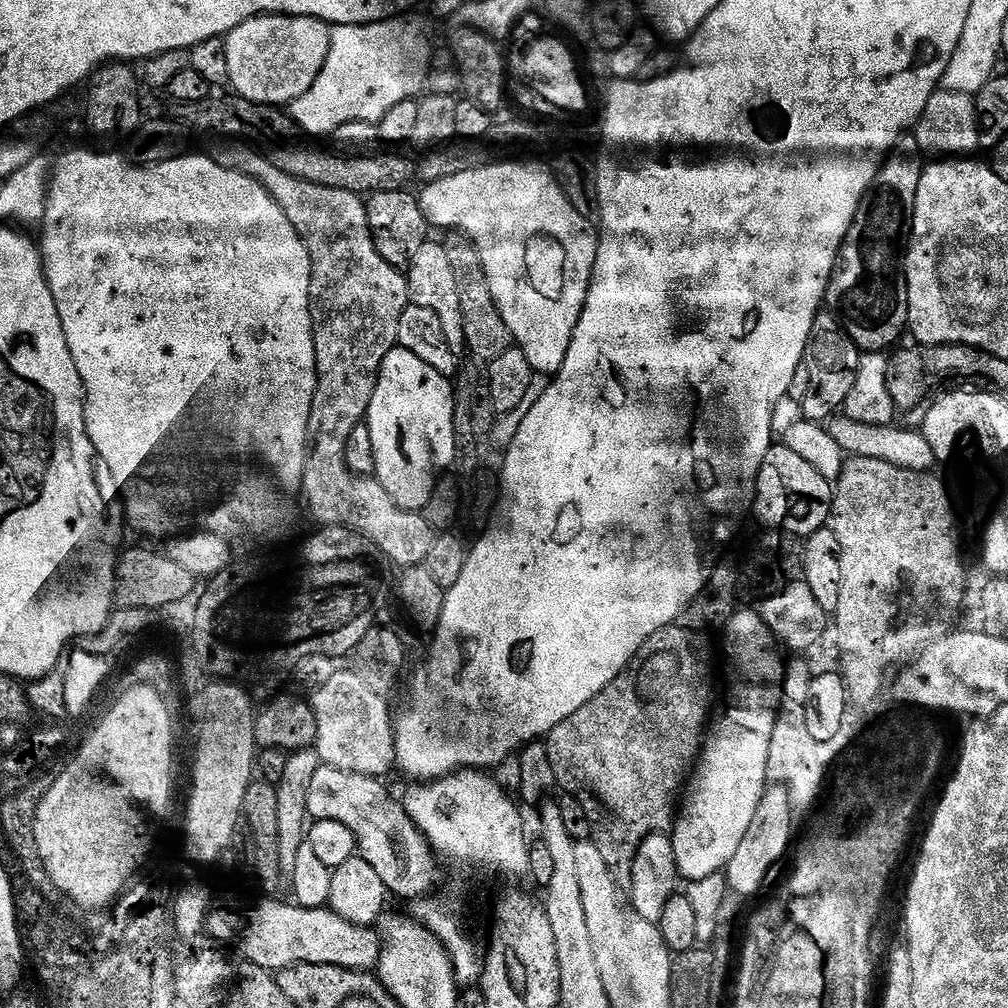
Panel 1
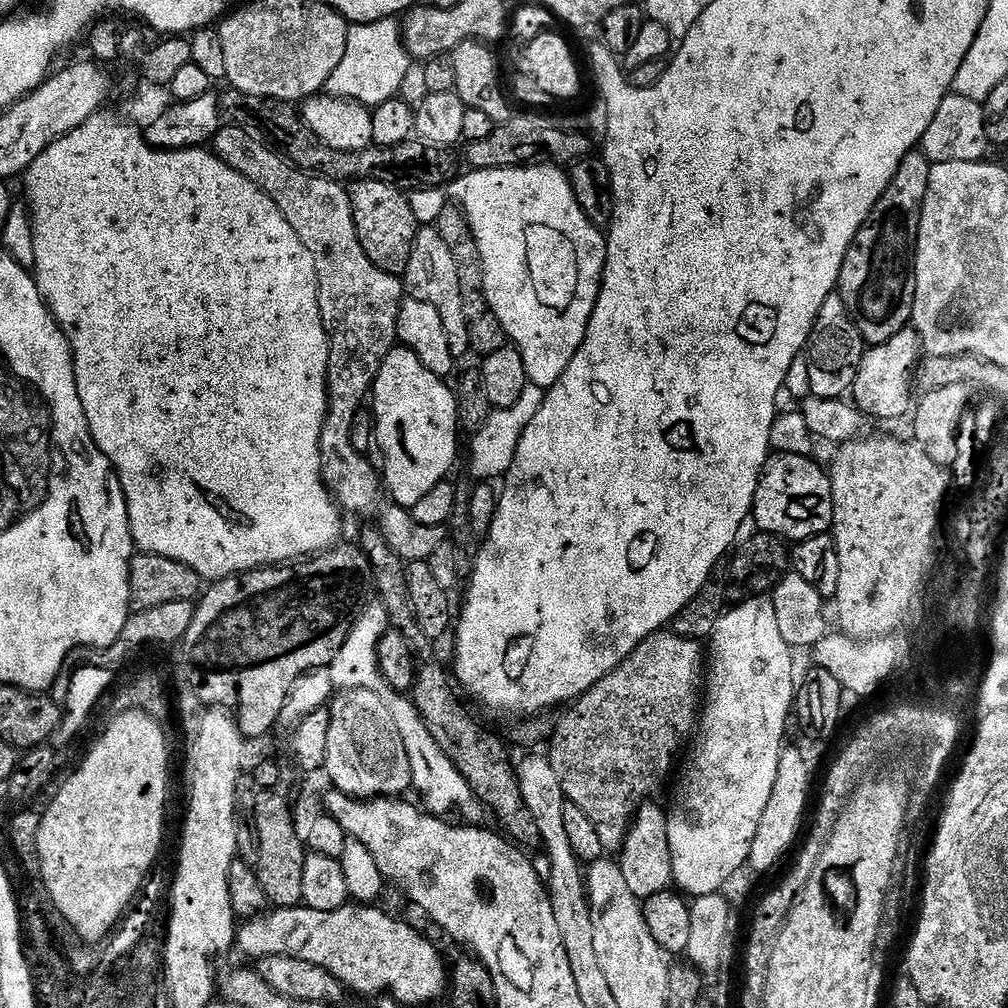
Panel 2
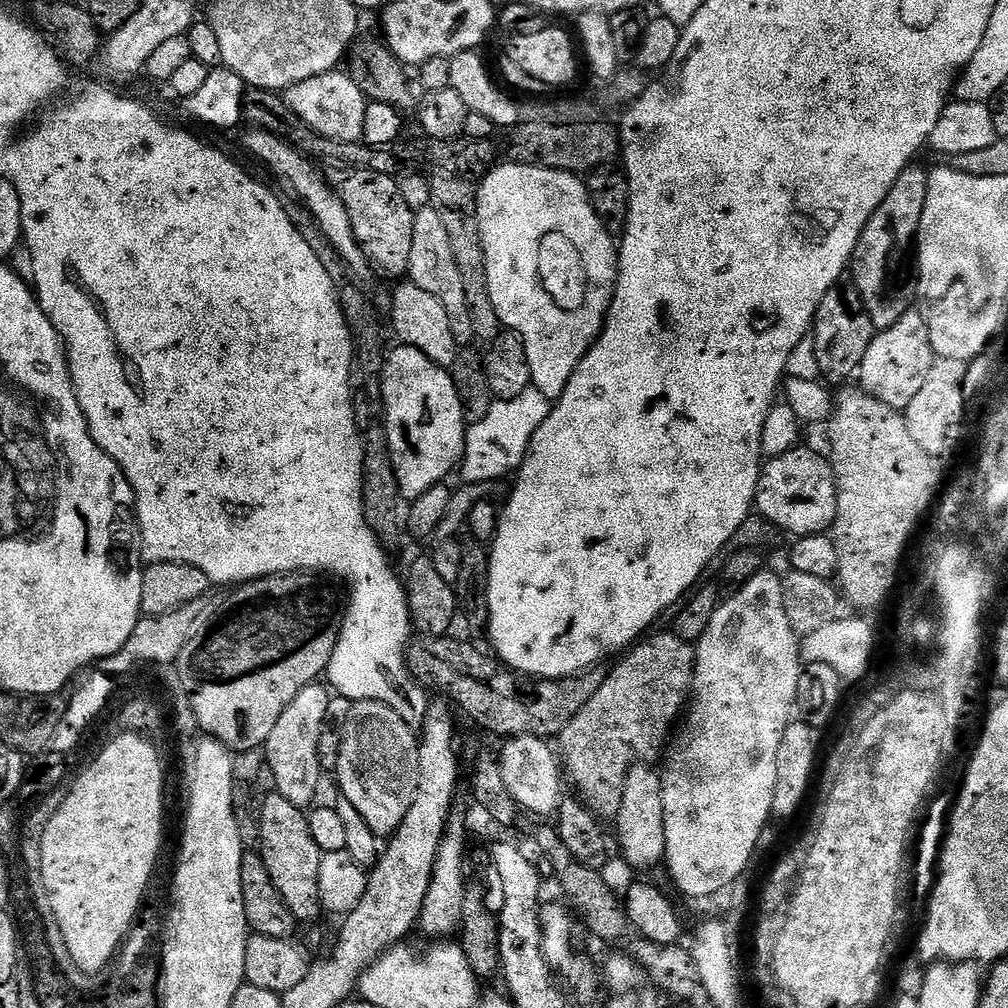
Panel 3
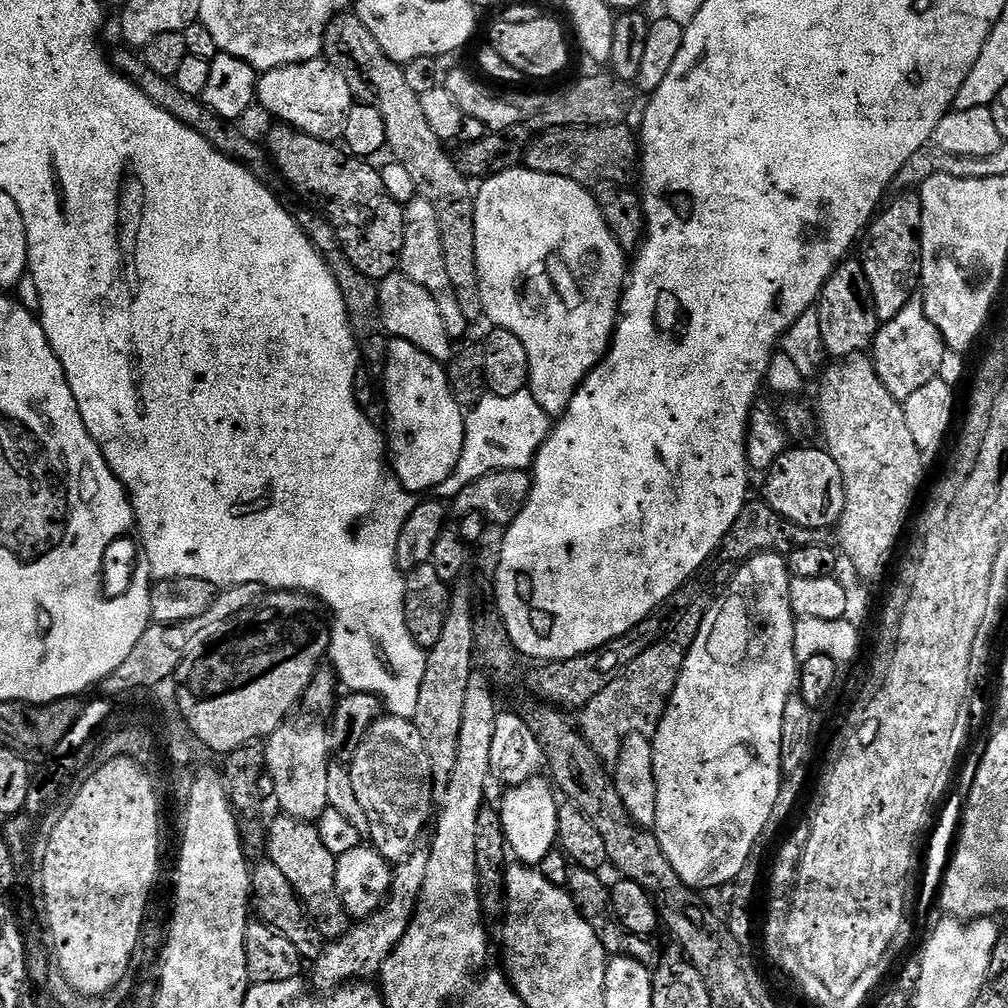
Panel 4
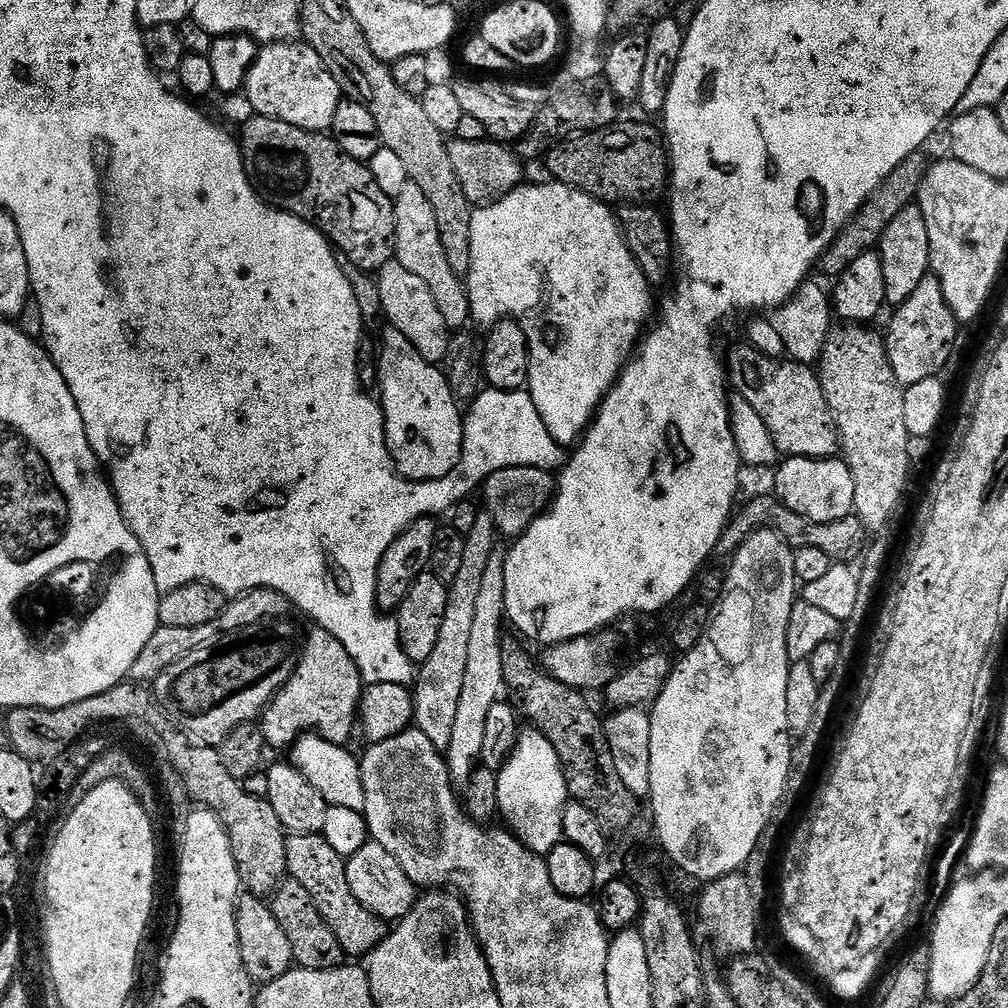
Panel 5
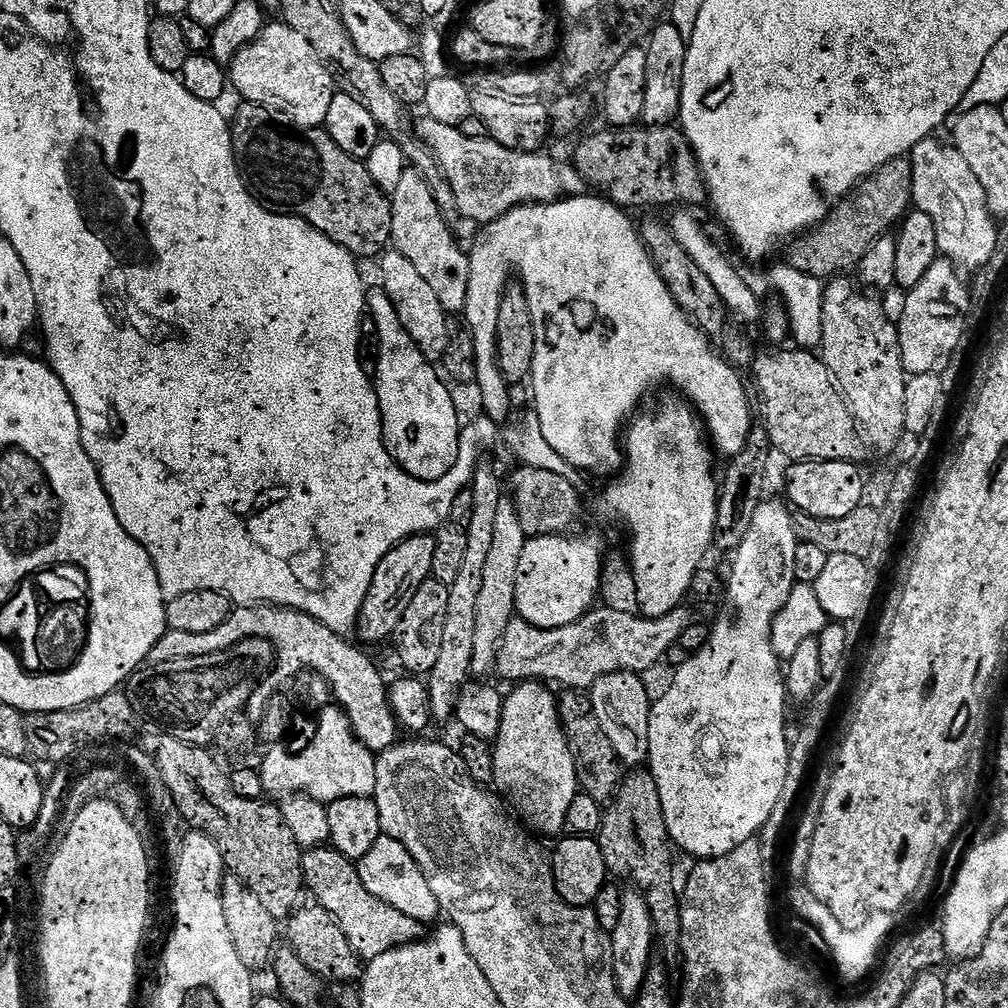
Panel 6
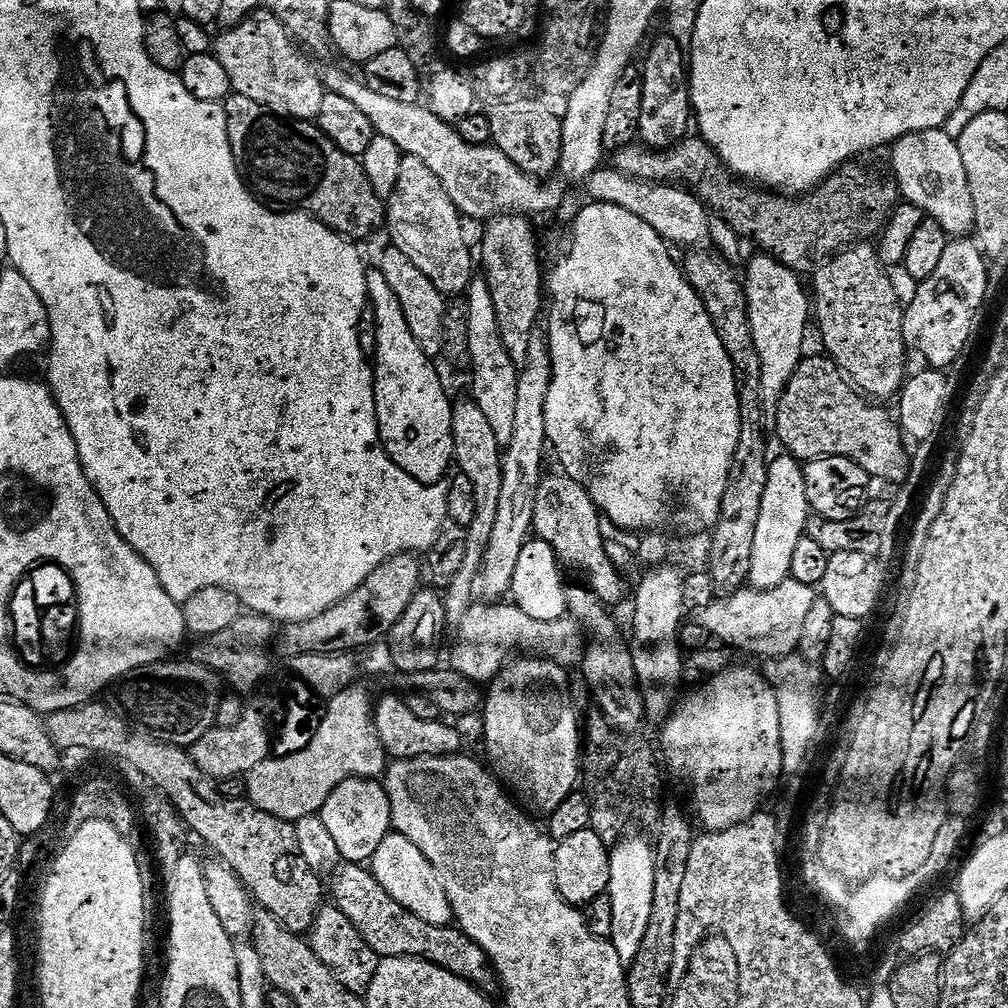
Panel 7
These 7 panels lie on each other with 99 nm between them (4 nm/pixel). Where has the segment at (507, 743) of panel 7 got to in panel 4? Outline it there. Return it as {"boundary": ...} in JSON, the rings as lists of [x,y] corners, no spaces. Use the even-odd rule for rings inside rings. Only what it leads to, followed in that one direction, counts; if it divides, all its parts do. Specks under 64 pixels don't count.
{"boundary":[[[542,776],[526,783],[511,785],[505,792],[501,804],[498,804],[500,821],[505,843],[511,855],[519,862],[529,866],[538,866],[546,854],[557,845],[559,799],[551,783]]]}

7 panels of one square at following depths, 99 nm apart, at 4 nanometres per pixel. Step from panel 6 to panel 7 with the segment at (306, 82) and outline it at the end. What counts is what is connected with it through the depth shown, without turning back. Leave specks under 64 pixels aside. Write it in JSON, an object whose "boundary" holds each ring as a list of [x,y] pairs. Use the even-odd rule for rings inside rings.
{"boundary":[[[257,10],[241,24],[223,29],[219,34],[221,36],[217,35],[214,40],[214,54],[226,74],[230,74],[235,95],[254,98],[254,102],[266,106],[277,116],[315,121],[326,91],[321,73],[312,69],[301,45],[292,39],[274,13]]]}

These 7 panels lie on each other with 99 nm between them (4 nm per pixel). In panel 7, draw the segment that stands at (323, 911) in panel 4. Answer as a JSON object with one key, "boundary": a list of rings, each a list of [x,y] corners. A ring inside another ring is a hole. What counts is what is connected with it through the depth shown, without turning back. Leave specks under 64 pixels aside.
{"boundary":[[[341,863],[340,867],[331,873],[330,880],[332,880],[330,896],[331,899],[332,896],[336,899],[333,900],[335,907],[340,908],[342,914],[346,914],[346,918],[350,918],[350,922],[354,922],[358,934],[362,934],[362,938],[366,938],[366,946],[370,946],[370,950],[374,950],[380,957],[413,956],[415,960],[429,960],[432,964],[442,966],[442,970],[450,970],[450,974],[470,982],[485,994],[497,991],[498,977],[492,965],[488,963],[488,955],[465,932],[460,931],[459,927],[443,928],[442,926],[430,926],[430,922],[422,922],[422,918],[418,918],[418,914],[410,914],[410,910],[398,906],[398,902],[394,902],[394,898],[390,898],[390,894],[386,894],[386,890],[382,890],[382,886],[378,886],[378,882],[364,864]]]}

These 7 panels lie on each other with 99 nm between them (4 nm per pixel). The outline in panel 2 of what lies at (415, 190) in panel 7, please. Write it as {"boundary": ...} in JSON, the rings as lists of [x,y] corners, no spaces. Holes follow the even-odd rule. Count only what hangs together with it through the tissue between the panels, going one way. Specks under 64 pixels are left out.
{"boundary":[[[421,227],[414,238],[414,246],[410,250],[410,262],[406,266],[402,277],[405,293],[411,299],[420,302],[430,302],[438,314],[442,317],[442,326],[446,329],[446,339],[450,341],[450,354],[457,358],[469,355],[472,343],[470,342],[470,330],[466,322],[466,310],[464,309],[464,299],[460,293],[460,283],[458,282],[458,266],[454,262],[454,254],[450,254],[450,246],[446,244],[446,238],[442,238],[439,227]]]}

